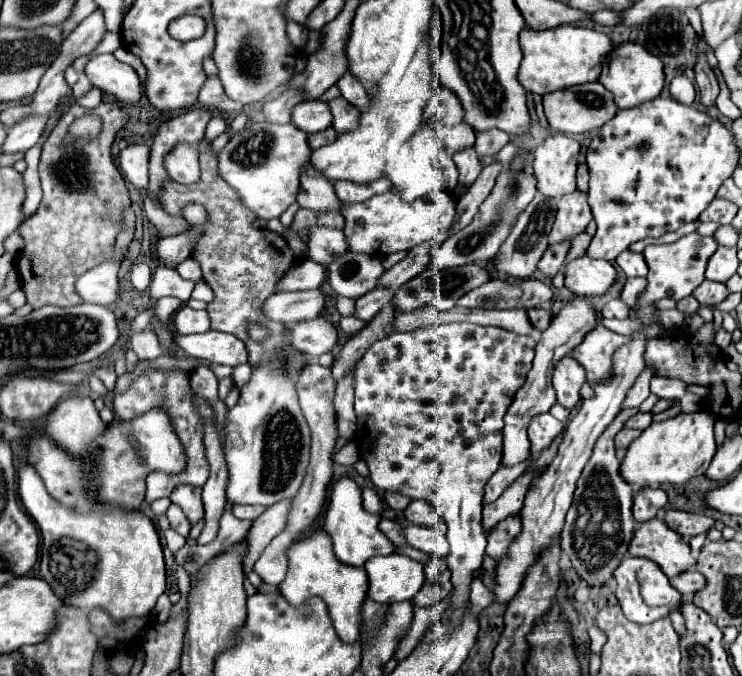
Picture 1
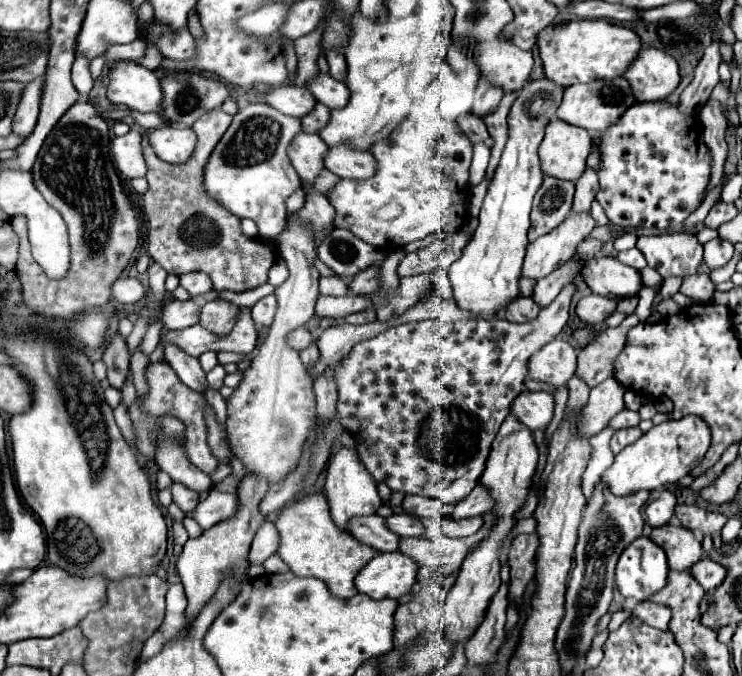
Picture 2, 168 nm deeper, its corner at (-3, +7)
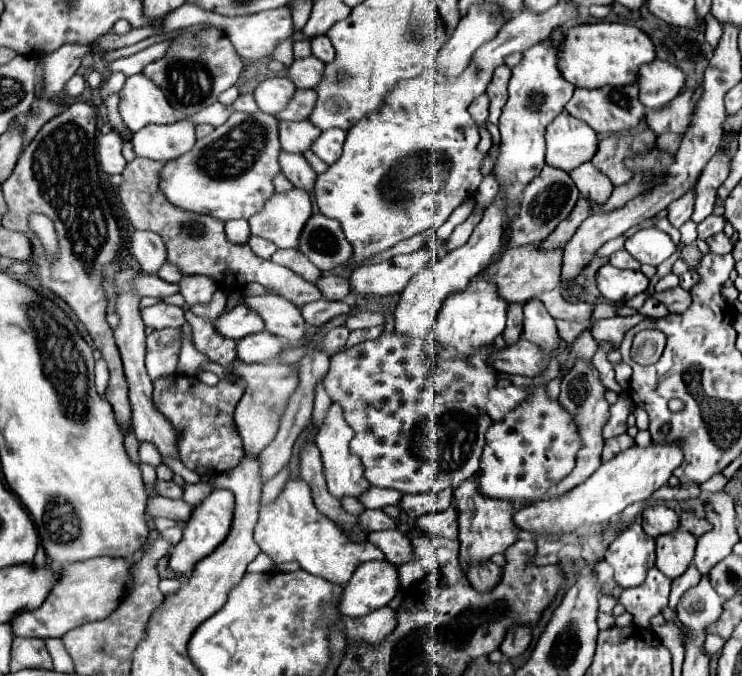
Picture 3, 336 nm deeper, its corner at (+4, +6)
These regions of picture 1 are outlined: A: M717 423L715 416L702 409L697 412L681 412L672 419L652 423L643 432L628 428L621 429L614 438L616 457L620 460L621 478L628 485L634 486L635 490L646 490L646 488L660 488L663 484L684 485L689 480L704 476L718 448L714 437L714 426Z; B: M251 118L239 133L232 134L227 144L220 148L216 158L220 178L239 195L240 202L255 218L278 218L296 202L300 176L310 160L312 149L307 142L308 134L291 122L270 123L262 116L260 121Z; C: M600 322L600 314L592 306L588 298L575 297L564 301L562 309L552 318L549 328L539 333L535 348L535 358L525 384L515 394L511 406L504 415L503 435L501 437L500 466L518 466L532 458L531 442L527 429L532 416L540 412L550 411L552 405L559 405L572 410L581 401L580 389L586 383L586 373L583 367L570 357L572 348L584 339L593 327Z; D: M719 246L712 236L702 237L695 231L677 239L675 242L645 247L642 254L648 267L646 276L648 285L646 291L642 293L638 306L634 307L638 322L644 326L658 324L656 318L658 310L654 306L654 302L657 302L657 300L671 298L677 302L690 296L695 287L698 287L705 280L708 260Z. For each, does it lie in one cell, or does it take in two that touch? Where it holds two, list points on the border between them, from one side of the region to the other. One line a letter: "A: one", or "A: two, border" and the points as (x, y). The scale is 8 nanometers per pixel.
A: two, border (641, 432), (627, 447), (621, 460)
B: one
C: two, border (569, 355), (563, 356), (554, 365), (551, 372), (551, 384), (556, 401)
D: one

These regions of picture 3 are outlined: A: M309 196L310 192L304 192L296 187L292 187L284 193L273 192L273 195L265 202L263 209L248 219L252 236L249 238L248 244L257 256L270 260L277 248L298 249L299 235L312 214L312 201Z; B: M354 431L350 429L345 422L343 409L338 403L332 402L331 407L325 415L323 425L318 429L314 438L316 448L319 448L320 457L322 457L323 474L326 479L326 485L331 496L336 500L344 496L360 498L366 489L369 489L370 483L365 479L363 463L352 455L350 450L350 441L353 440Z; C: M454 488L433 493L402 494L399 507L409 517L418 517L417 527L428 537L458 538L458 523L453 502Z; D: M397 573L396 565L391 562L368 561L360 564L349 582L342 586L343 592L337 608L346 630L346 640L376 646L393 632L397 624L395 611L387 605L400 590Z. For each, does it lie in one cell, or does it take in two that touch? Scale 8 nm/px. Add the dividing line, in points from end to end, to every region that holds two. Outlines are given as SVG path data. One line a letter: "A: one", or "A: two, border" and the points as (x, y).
A: two, border (252, 236), (266, 238), (278, 247)
B: one
C: two, border (452, 504), (445, 510), (430, 512), (418, 517)
D: two, border (386, 606), (381, 606), (365, 616), (341, 616)

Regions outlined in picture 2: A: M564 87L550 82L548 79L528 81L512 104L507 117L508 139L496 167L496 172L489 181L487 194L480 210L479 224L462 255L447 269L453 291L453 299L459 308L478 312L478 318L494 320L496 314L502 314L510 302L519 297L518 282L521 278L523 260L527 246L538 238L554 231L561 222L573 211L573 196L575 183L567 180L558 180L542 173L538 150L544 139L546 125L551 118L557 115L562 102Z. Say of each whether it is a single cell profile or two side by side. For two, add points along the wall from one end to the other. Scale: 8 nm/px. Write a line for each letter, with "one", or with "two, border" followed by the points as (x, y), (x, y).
A: two, border (545, 176), (532, 199), (529, 216), (530, 223), (526, 232), (528, 243)

